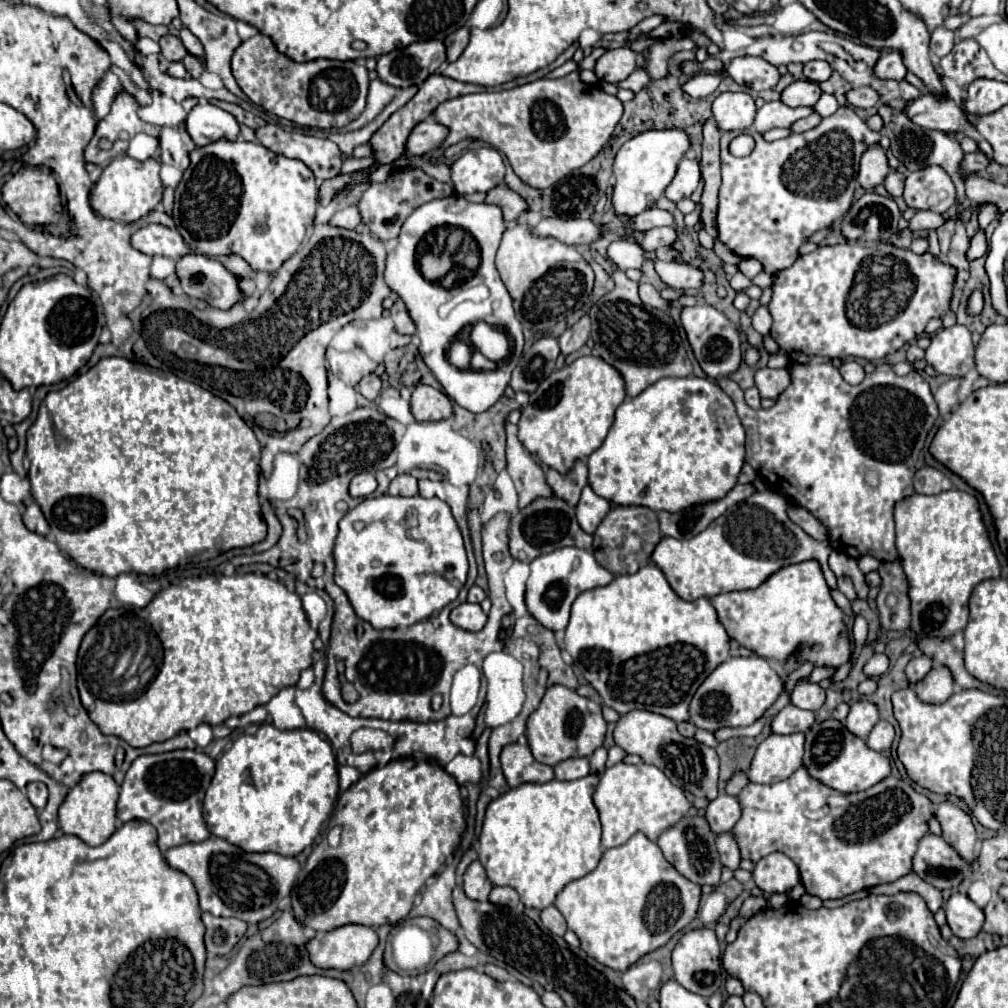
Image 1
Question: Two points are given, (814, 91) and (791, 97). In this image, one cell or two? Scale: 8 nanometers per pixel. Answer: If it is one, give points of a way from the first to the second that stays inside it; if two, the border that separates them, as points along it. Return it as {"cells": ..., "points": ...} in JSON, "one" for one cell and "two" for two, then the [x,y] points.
{"cells":"one","points":[[802,92]]}

